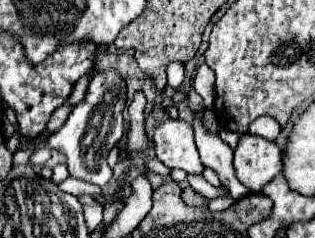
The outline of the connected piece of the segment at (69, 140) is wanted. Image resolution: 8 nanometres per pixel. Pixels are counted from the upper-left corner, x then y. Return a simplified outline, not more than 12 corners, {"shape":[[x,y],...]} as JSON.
{"shape":[[92,77],[62,129],[48,137],[70,177],[106,185],[124,135],[126,83]]}

